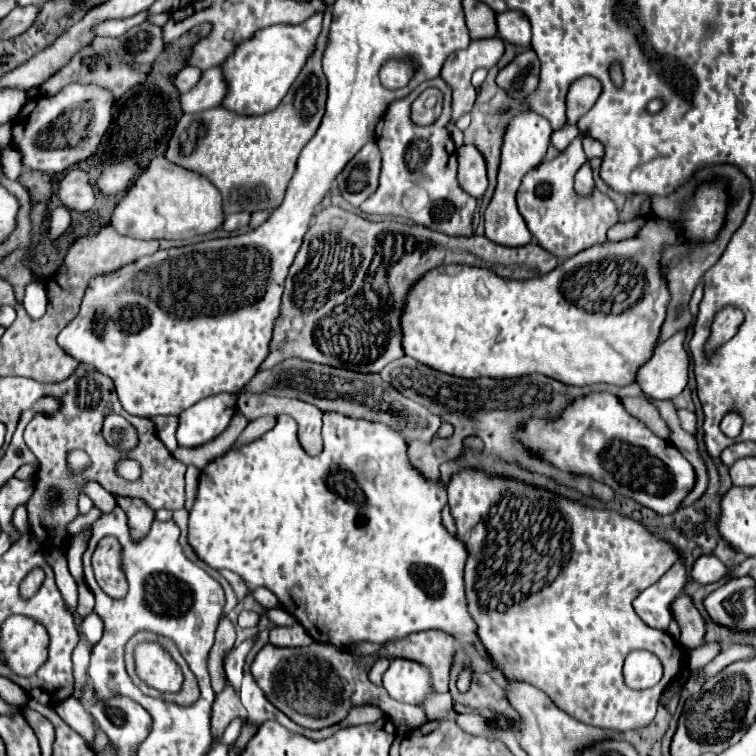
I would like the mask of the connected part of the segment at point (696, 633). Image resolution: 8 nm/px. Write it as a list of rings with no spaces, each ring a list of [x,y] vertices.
[[[682,594],[678,596],[678,600],[674,600],[672,614],[678,620],[678,626],[682,630],[680,644],[684,644],[688,650],[702,646],[706,634],[706,622],[688,594]]]

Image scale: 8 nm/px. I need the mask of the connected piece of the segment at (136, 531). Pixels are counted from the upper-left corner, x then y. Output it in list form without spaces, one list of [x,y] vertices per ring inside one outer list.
[[[116,498],[116,502],[128,516],[132,538],[142,538],[154,520],[154,510],[138,498]]]

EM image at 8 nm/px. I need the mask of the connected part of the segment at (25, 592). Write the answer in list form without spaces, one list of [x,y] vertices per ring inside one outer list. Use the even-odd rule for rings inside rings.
[[[40,568],[31,570],[20,583],[20,596],[22,596],[22,598],[30,598],[30,596],[34,596],[34,594],[38,592],[42,580],[44,580],[44,572],[42,572]]]

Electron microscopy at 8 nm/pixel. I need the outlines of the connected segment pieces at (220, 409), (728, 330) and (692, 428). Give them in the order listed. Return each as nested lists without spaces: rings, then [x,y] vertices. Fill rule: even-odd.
[[[218,394],[200,400],[178,416],[176,440],[182,448],[202,446],[220,436],[236,414],[236,396]]]
[[[724,308],[716,314],[712,324],[712,336],[708,342],[708,350],[714,350],[722,342],[730,340],[736,334],[736,328],[742,324],[742,312],[738,308]]]
[[[678,410],[678,416],[680,416],[680,422],[682,422],[682,428],[696,436],[696,414],[694,412],[688,412],[688,410]]]

